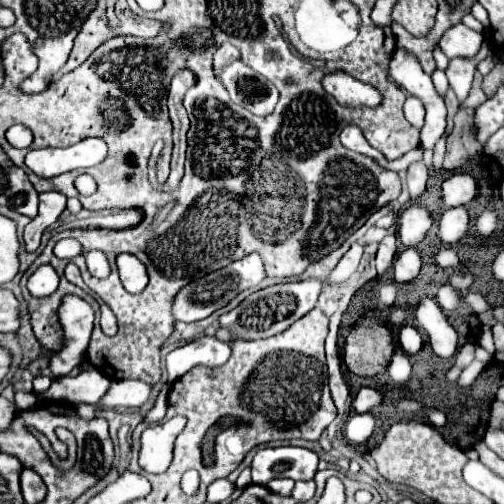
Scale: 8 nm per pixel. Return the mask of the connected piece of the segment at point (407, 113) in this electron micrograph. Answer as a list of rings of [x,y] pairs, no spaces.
[[[410,96],[404,103],[404,116],[406,120],[410,120],[410,124],[421,129],[424,125],[425,117],[424,104],[420,104],[420,100],[416,97]]]

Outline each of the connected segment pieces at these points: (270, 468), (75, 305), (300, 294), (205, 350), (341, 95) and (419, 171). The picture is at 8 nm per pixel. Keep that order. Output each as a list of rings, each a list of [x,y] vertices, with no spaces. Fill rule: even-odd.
[[[278,446],[262,448],[252,460],[252,482],[266,486],[272,478],[312,480],[318,466],[318,454],[308,448]]]
[[[68,294],[58,308],[58,322],[62,326],[62,348],[48,352],[48,368],[54,376],[66,376],[84,362],[94,322],[92,306],[82,298]]]
[[[304,280],[304,282],[290,282],[290,284],[276,284],[264,290],[250,294],[244,302],[240,302],[234,310],[220,316],[220,326],[226,328],[234,340],[260,340],[276,336],[288,330],[296,320],[306,316],[318,300],[322,282],[318,280]]]
[[[206,336],[192,340],[176,350],[172,350],[166,356],[166,372],[168,372],[168,382],[178,380],[182,374],[192,370],[194,366],[222,366],[232,350],[232,342],[218,340],[216,336]]]
[[[344,72],[328,74],[324,80],[324,90],[332,94],[342,106],[378,106],[380,92],[370,84],[358,82]]]
[[[416,162],[408,168],[406,184],[408,184],[408,192],[410,192],[412,200],[416,200],[426,190],[426,180],[428,180],[428,170],[426,170],[424,162]]]

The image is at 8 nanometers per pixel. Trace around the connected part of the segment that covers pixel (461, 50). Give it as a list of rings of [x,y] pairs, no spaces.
[[[456,24],[454,28],[448,28],[440,40],[440,50],[452,60],[452,58],[472,58],[480,52],[480,46],[484,42],[484,36],[466,28],[464,24]]]

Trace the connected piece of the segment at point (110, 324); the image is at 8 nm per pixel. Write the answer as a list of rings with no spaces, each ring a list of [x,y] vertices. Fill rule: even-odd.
[[[100,302],[100,310],[102,310],[102,316],[100,316],[100,326],[102,326],[102,332],[104,334],[108,334],[108,336],[114,336],[116,334],[116,330],[118,330],[118,320],[116,320],[116,316],[114,316],[114,312],[104,304],[104,302]]]

